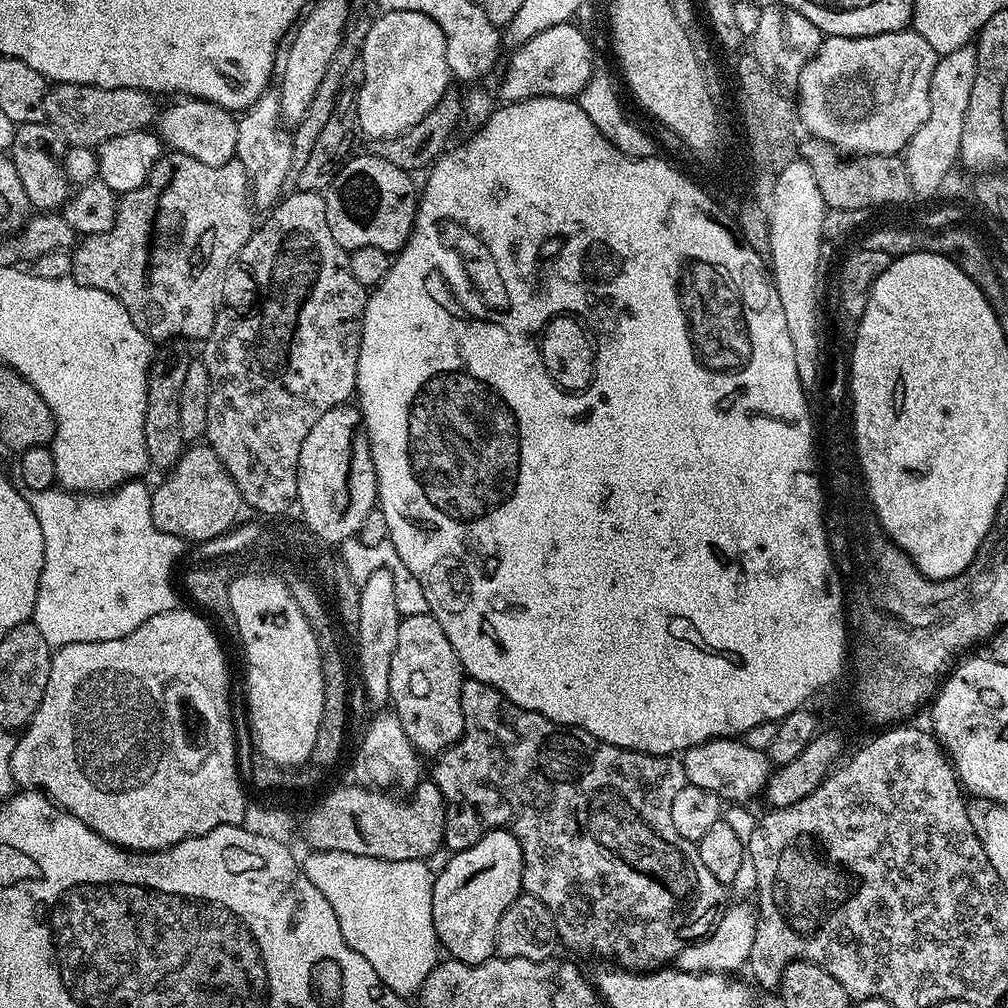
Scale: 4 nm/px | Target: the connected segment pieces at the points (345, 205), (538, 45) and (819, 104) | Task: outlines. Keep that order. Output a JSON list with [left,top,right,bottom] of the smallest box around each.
[[322,154,418,254],[500,22,594,101],[795,30,938,156]]

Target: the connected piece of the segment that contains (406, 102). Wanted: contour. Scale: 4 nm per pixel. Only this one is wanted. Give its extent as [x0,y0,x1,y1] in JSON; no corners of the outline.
[356,12,450,140]

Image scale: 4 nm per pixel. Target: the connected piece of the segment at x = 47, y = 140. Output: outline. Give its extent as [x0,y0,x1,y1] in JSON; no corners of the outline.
[10,122,70,213]

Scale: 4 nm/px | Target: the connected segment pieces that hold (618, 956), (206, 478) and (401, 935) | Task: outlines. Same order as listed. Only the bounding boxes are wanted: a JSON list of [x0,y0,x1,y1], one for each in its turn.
[[430,678,726,973],[150,442,242,542],[302,850,438,998]]

